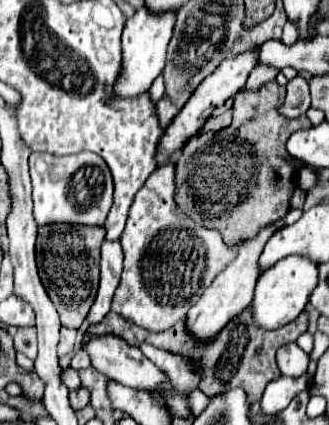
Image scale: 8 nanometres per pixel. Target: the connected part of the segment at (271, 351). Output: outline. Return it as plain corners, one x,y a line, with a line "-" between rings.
243,310
239,316
235,316
217,336
215,340
207,340
201,342
197,340
193,334
187,332
185,328
185,320
179,320
175,326
167,328
165,332
149,332
145,328
135,326
133,322
125,320
123,316
109,312
107,318
101,324
90,326
84,335
81,348
84,350
86,344
92,336
117,336
121,340
125,340
129,346
139,346
141,342
149,342
157,348
169,350
173,354
179,354
191,362
197,362
199,370
201,370
201,382
199,382
199,390
203,394
207,394
209,398
229,390
229,388
245,388
247,400
253,406
255,402
261,400
261,394
265,390
265,386
271,380
277,380
281,376
277,362
275,362
275,352
279,350
279,346
285,346
289,342
295,342
299,338
299,334
303,334
309,326
309,314
301,312
301,316
293,322
287,324
285,328
277,328
277,330
261,330
253,324
253,318
249,316
249,310

